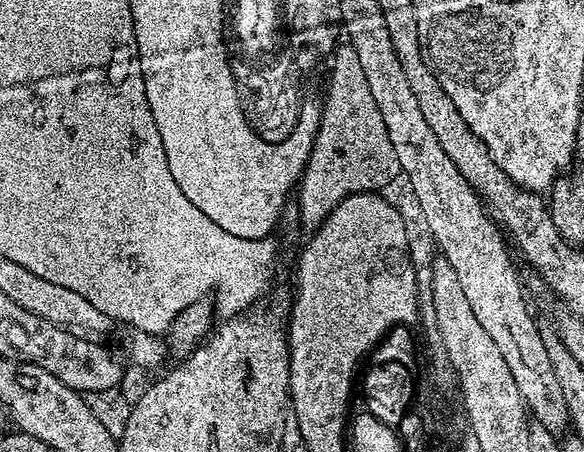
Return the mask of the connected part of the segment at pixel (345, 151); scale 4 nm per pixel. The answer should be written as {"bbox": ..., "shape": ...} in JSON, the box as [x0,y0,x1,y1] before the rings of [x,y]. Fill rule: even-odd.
{"bbox":[296,90,400,231],"shape":[[[368,90],[368,95],[364,95],[364,91],[340,91],[340,95],[326,93],[315,143],[296,186],[299,224],[308,231],[316,230],[346,196],[378,193],[389,188],[399,178],[400,166],[398,163],[388,163],[388,171],[392,171],[392,175],[388,175],[388,179],[376,179],[376,155],[396,157],[371,90]],[[368,103],[372,103],[372,111],[376,111],[376,115],[352,115],[352,111],[368,107]],[[380,131],[385,131],[384,147],[388,147],[388,151],[376,151],[376,143],[372,143],[372,135],[380,135]]]}

